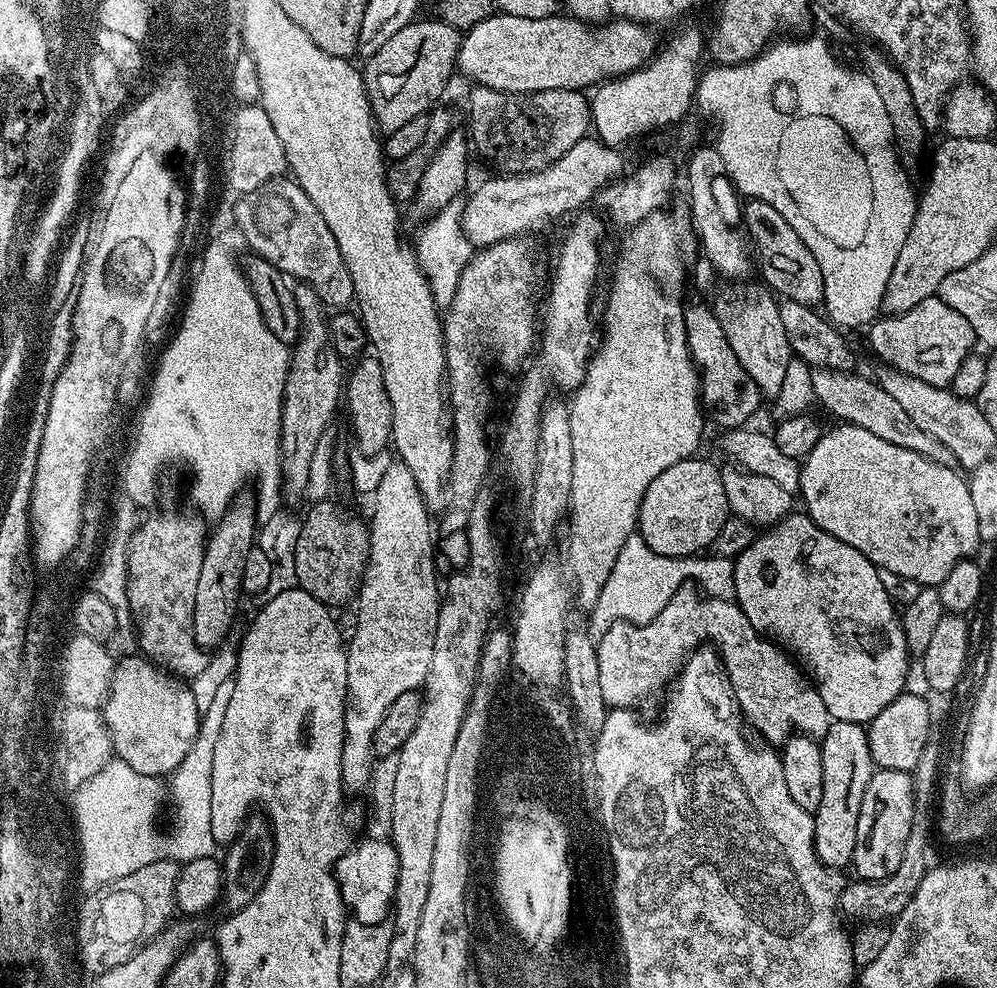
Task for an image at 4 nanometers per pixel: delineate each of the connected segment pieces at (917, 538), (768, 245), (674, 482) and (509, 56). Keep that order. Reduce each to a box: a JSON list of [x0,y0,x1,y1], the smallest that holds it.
[[799,423,981,586],[742,199,824,308],[638,458,730,558],[458,14,658,94]]

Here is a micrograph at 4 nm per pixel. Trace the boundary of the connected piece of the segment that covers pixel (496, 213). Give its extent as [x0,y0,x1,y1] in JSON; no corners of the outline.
[460,138,625,249]

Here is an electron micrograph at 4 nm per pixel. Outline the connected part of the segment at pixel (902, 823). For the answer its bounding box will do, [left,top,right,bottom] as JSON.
[851,768,916,881]

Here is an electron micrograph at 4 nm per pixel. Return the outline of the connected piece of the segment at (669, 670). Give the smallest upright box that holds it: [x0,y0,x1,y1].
[597,622,697,707]

